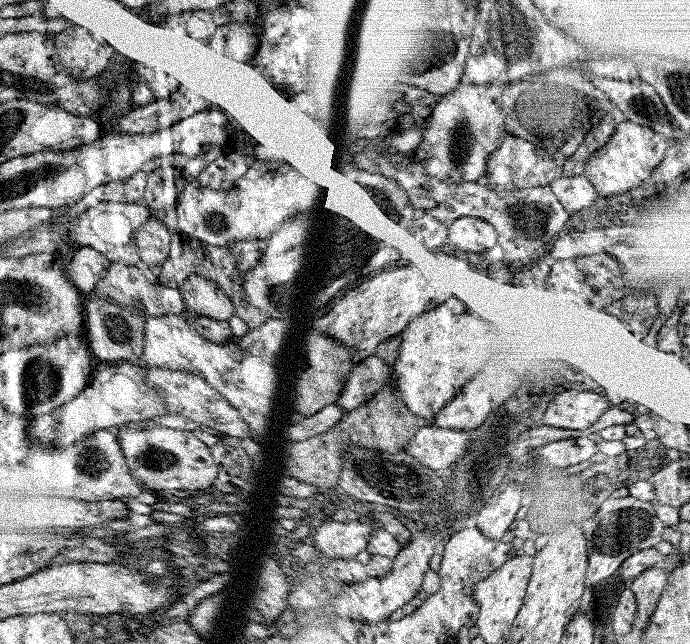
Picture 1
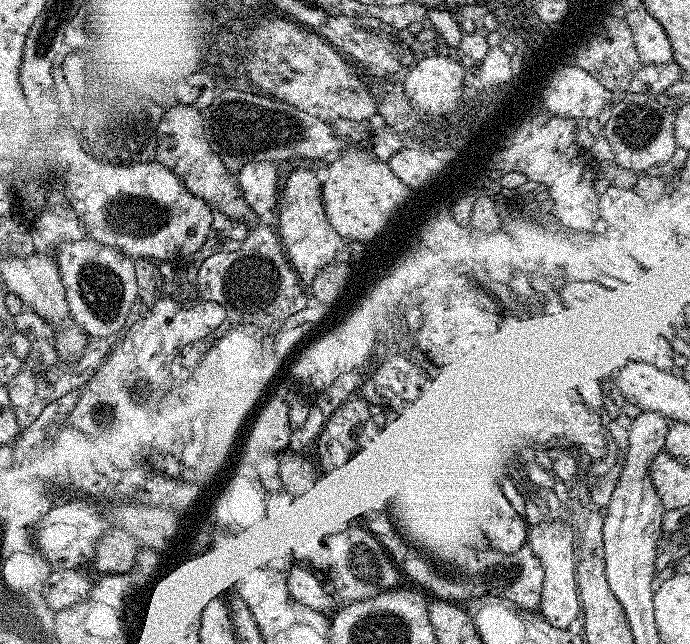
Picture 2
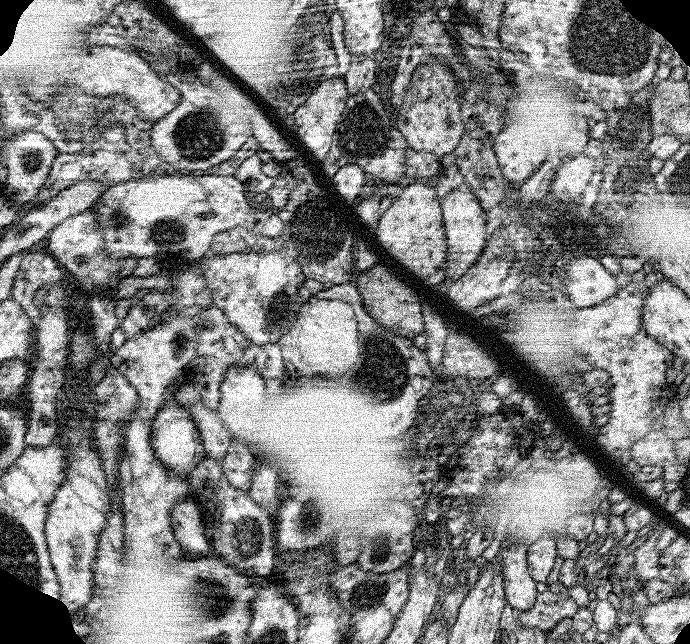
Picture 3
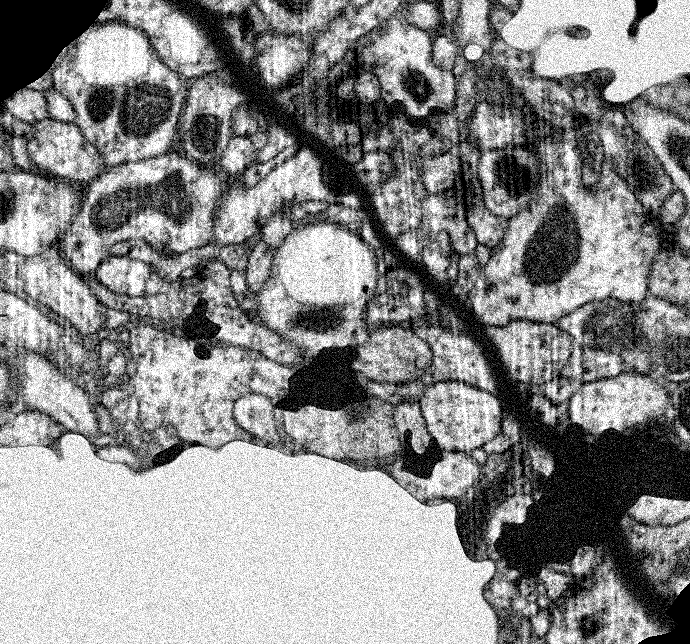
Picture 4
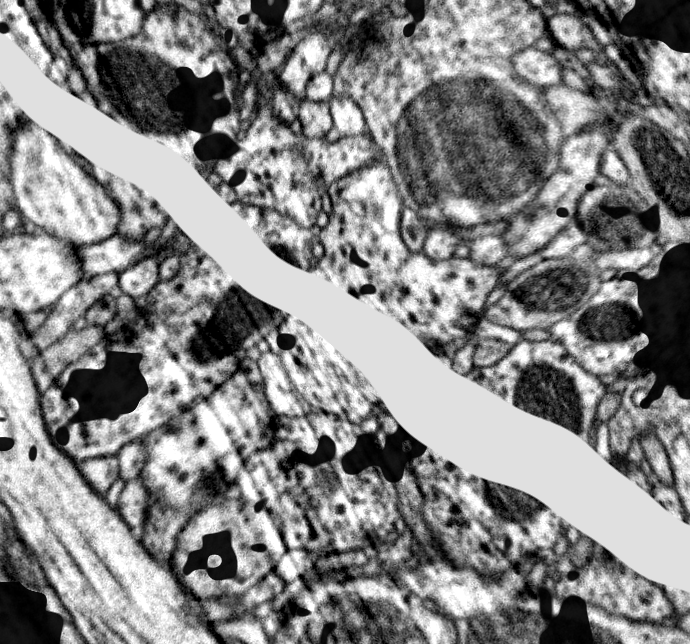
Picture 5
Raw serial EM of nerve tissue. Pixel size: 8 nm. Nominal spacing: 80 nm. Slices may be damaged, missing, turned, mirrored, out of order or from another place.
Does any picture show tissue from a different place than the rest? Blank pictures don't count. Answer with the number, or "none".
5

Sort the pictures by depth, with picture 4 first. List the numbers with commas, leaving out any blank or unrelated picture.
4, 2, 3, 1

